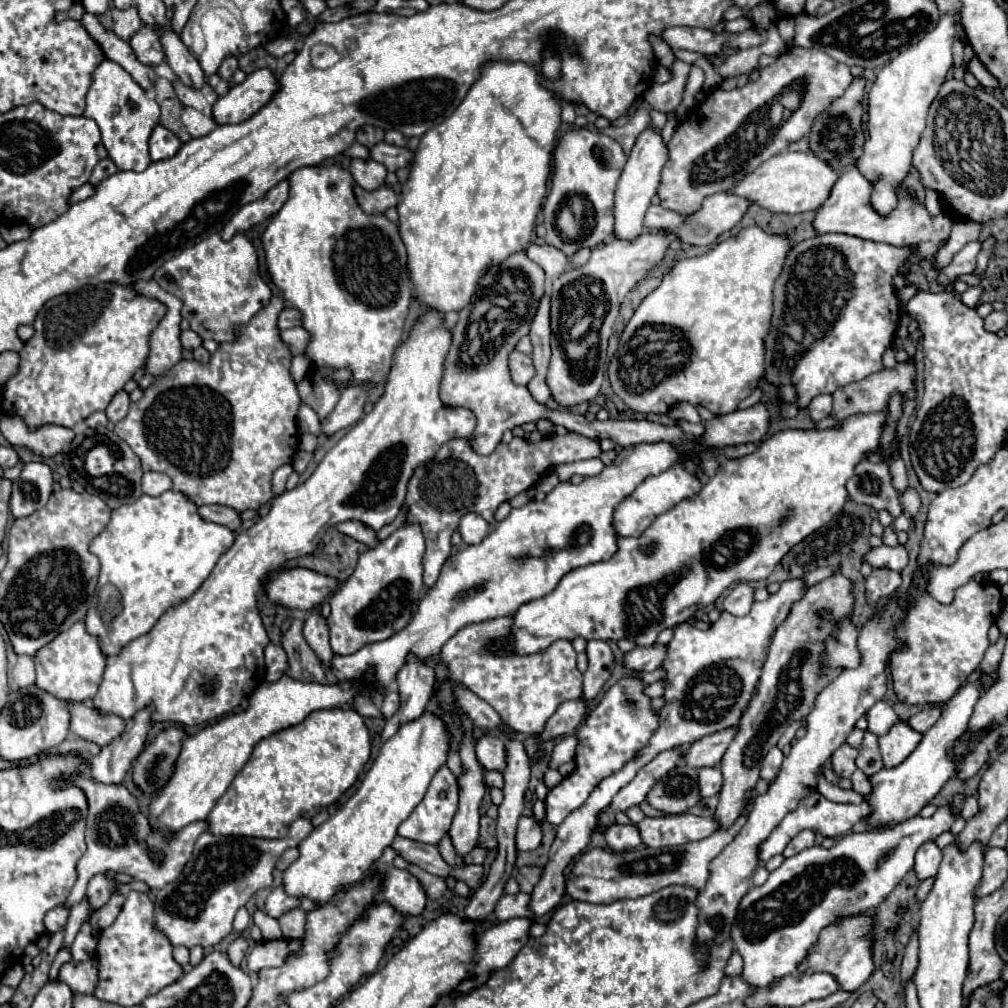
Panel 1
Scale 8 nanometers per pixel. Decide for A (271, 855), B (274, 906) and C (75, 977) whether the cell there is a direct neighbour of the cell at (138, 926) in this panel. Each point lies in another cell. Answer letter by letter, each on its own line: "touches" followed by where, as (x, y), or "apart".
A: touches (154, 925)
B: apart
C: touches (98, 973)

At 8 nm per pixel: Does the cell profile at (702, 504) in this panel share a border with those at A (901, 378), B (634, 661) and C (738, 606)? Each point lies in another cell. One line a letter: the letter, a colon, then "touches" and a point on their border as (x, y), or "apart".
A: touches (861, 413)
B: touches (645, 645)
C: touches (735, 584)

